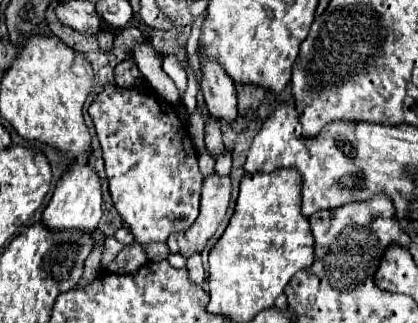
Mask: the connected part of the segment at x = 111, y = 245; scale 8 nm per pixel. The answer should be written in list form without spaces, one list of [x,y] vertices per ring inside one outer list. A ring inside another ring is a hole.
[[[109,236],[109,238],[105,240],[103,258],[101,258],[101,266],[103,266],[103,268],[107,268],[107,266],[113,262],[113,258],[119,254],[119,250],[121,250],[121,248],[123,248],[123,246],[121,246],[115,238],[111,238],[111,236]]]

